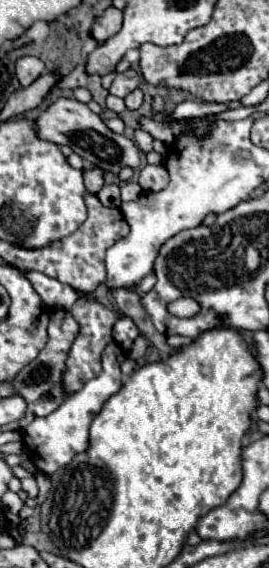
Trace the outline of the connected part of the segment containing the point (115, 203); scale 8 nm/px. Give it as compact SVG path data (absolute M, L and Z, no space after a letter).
M105 185L99 193L97 193L99 201L105 205L105 207L119 207L121 205L121 199L119 199L119 187L117 185Z

